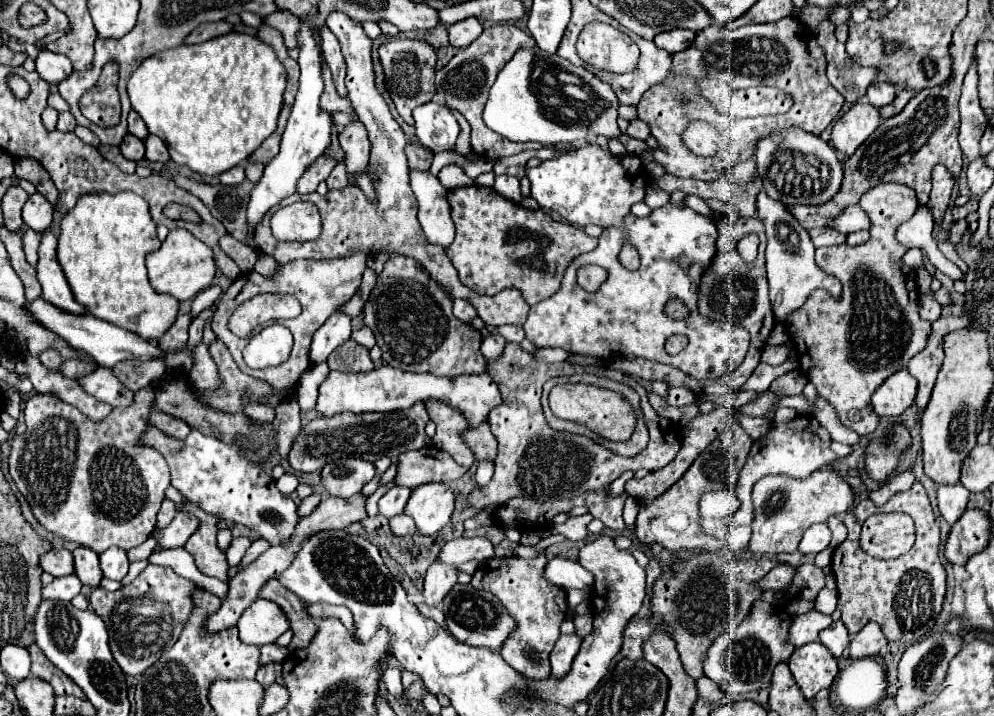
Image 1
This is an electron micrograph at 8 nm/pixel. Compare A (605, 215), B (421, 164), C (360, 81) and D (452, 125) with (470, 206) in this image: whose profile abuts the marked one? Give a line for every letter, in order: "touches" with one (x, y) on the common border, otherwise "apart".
A: touches (570, 222)
B: apart
C: touches (477, 292)
D: apart

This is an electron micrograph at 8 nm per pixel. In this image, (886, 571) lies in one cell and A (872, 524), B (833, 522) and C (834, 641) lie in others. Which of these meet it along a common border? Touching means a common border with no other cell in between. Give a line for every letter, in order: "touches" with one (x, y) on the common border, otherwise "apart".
A: touches (900, 554)
B: touches (847, 532)
C: touches (845, 627)

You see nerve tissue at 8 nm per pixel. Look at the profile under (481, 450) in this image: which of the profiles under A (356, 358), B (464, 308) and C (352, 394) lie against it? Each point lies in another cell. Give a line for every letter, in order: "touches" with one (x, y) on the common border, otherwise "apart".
A: apart
B: apart
C: touches (478, 424)

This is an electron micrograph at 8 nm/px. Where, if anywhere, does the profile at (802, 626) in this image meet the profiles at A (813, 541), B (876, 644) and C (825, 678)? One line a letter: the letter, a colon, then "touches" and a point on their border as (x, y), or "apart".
A: apart
B: apart
C: touches (806, 643)

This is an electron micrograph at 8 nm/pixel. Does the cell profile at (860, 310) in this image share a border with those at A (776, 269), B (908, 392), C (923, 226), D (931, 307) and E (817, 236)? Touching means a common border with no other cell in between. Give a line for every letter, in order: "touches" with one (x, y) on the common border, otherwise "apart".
A: touches (801, 305)
B: touches (877, 387)
C: touches (899, 225)
D: touches (918, 311)
E: touches (830, 245)

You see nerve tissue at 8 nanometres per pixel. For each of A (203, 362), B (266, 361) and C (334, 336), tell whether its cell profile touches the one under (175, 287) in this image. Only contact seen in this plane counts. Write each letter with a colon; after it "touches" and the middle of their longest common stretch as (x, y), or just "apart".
A: apart
B: apart
C: apart

